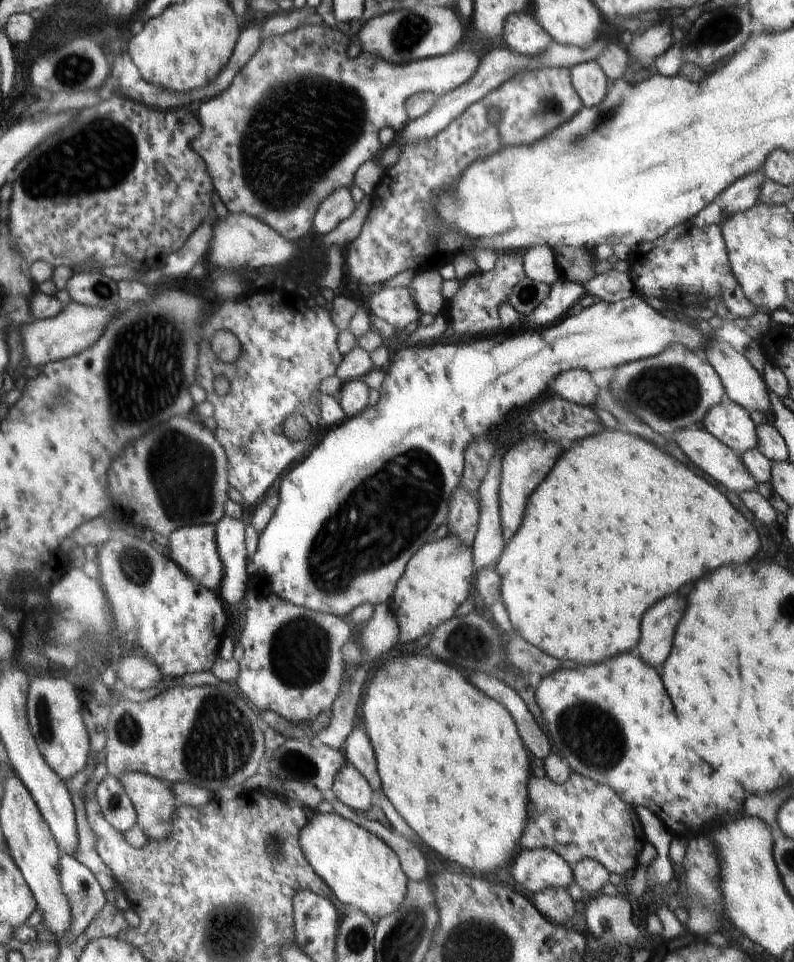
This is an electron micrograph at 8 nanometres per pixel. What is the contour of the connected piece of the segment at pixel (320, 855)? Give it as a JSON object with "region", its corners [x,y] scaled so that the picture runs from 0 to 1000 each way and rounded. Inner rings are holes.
{"region":[[[402,845],[375,867],[385,896],[431,940],[481,954],[499,948],[511,931],[514,916],[499,887],[472,867],[426,845]]]}

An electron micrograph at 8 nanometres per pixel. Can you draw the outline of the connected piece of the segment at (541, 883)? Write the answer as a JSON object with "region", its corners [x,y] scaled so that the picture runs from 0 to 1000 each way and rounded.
{"region":[[[691,881],[660,884],[642,897],[650,919],[665,931],[688,923],[715,923],[723,915],[720,900]]]}

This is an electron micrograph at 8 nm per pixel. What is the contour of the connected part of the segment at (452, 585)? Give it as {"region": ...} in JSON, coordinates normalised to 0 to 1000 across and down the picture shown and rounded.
{"region":[[[562,557],[537,564],[511,587],[494,622],[487,624],[489,634],[501,649],[501,669],[524,667],[555,648],[567,644],[577,631],[592,617],[598,603],[594,568],[587,568],[577,557]]]}

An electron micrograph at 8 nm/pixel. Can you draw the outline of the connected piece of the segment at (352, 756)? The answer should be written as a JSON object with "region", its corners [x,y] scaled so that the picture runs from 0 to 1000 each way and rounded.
{"region":[[[453,751],[441,761],[441,765],[436,767],[429,781],[435,786],[435,790],[443,793],[448,800],[455,802],[456,807],[463,811],[469,823],[481,822],[471,779]]]}

